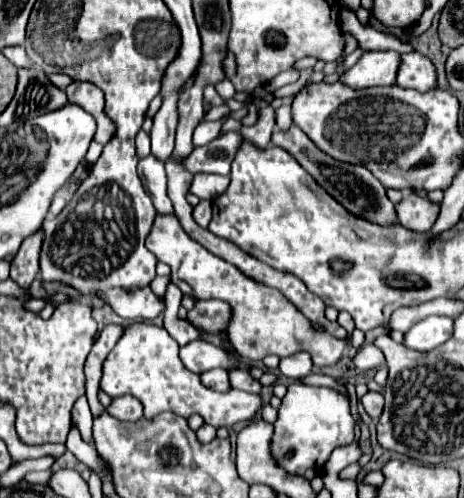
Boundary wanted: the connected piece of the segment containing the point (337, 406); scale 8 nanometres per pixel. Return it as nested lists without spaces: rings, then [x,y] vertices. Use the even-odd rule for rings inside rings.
[[[292,382],[288,386],[288,392],[282,398],[282,406],[278,410],[278,420],[274,422],[272,438],[272,456],[280,462],[280,466],[284,466],[290,474],[312,480],[320,474],[330,452],[336,446],[350,444],[352,440],[354,418],[346,396],[332,388],[308,386],[302,382]],[[286,452],[290,452],[290,458],[286,458]]]

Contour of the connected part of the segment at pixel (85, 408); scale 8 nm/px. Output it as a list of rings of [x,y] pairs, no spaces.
[[[86,398],[76,400],[72,408],[72,422],[80,430],[82,438],[86,438],[86,442],[92,442],[92,414],[90,414],[90,406]]]

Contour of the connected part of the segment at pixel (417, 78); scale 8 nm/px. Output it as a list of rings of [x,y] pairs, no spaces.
[[[420,52],[402,54],[396,84],[404,86],[404,88],[414,88],[420,92],[434,88],[436,86],[434,64],[426,56],[422,56]]]

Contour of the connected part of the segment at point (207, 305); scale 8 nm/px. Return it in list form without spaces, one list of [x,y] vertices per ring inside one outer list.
[[[200,300],[188,312],[188,322],[210,334],[226,330],[228,320],[230,320],[230,306],[220,300]]]

